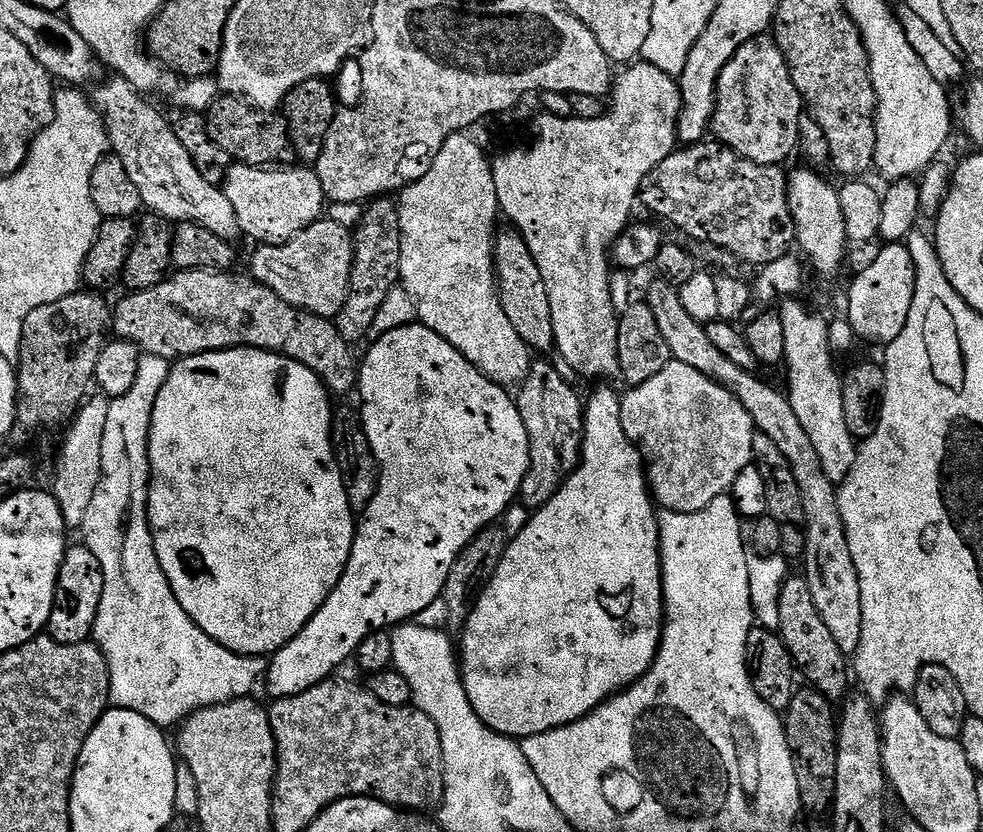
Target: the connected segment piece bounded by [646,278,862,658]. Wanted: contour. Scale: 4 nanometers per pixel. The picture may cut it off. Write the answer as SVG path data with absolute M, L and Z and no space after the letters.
M661 278L654 280L648 288L646 302L650 306L650 310L654 310L654 318L658 321L658 330L661 331L666 346L670 346L672 358L686 366L694 366L694 370L706 374L711 380L718 382L726 390L730 390L734 394L734 398L738 398L738 402L742 402L742 406L746 406L746 414L750 414L757 433L770 438L770 442L774 442L774 446L778 446L778 450L782 450L782 454L786 454L786 462L790 462L790 466L794 470L794 478L798 481L798 490L802 490L802 508L804 510L802 524L806 538L806 550L802 561L804 581L810 586L814 606L818 606L818 614L822 614L822 622L826 622L826 627L829 628L830 635L833 636L838 650L842 650L849 658L855 657L858 642L862 642L862 586L858 582L858 570L854 566L854 557L850 555L850 542L846 542L846 526L842 522L842 510L838 506L840 493L837 485L832 484L830 478L826 478L826 470L822 470L822 462L818 459L818 454L814 451L814 446L811 444L810 437L806 434L802 422L798 422L798 418L794 415L794 406L790 406L787 395L781 389L779 392L774 385L759 380L759 375L756 372L747 372L742 370L742 366L734 366L734 362L726 359L722 350L718 350L718 346L714 346L714 342L710 342L707 327L699 324L694 318L690 318L686 306L682 306L682 298L678 288L667 284Z

